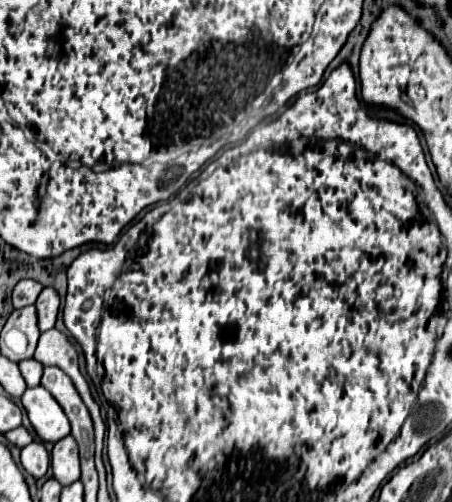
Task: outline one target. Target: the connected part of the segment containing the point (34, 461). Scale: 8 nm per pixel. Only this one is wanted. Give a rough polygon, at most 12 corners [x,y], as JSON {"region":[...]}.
{"region":[[43,443],[21,449],[21,465],[35,479],[49,467]]}

